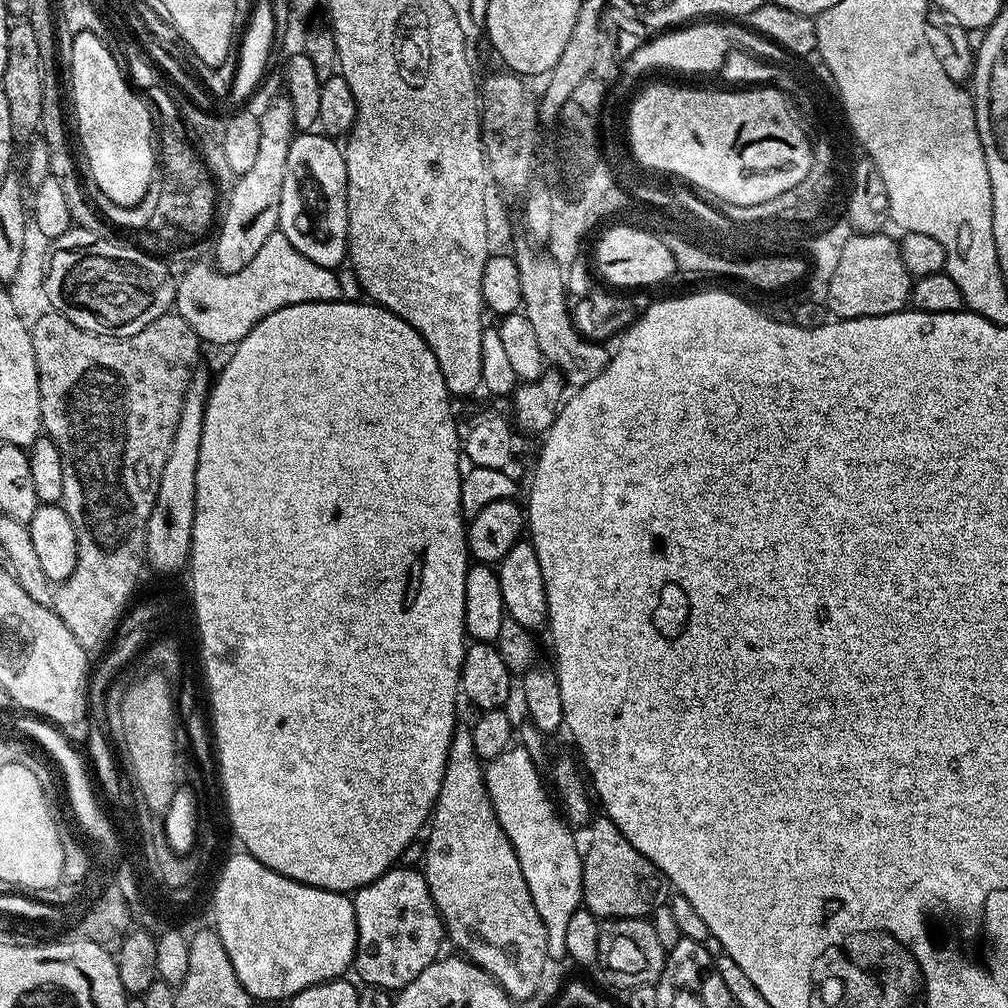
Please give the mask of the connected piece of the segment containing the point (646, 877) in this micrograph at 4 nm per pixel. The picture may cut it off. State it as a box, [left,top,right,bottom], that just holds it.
[582,814,670,921]

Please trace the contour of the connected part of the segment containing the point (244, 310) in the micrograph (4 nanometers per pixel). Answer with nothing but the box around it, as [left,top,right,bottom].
[174,231,342,346]

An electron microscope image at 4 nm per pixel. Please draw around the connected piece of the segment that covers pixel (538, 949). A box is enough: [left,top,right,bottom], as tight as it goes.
[422,723,548,1001]

